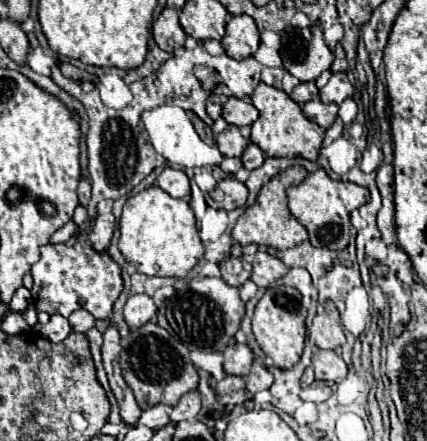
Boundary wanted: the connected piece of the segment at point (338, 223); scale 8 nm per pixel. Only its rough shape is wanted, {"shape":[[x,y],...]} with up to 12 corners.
{"shape":[[320,168],[288,190],[316,248],[350,244],[350,212],[370,200]]}

